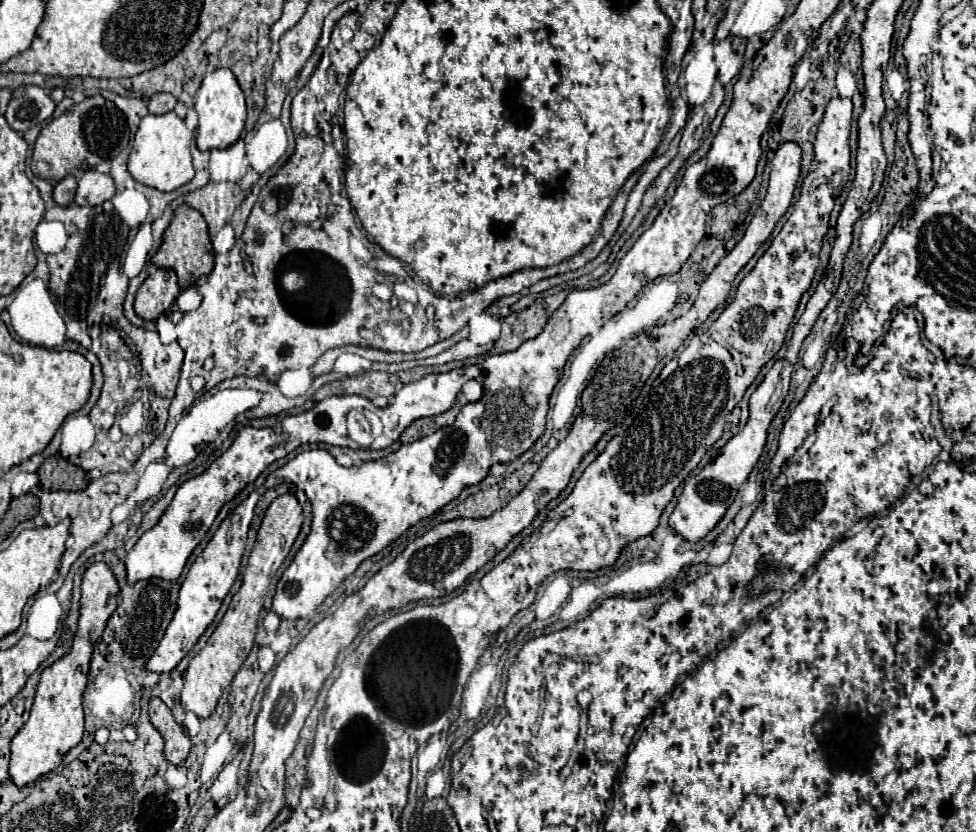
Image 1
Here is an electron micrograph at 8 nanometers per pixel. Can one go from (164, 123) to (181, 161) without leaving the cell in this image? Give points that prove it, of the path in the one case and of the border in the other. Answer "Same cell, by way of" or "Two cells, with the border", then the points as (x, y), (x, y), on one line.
Same cell, by way of (174, 142)

